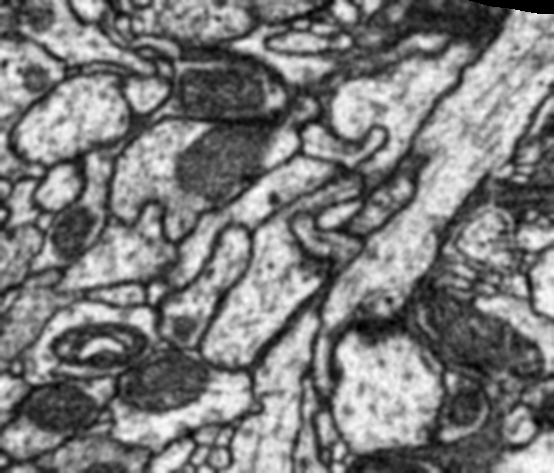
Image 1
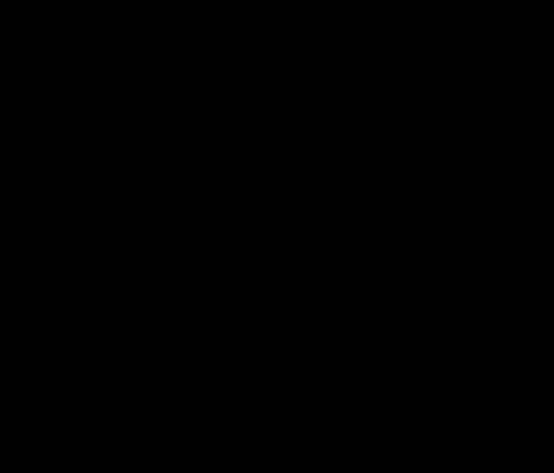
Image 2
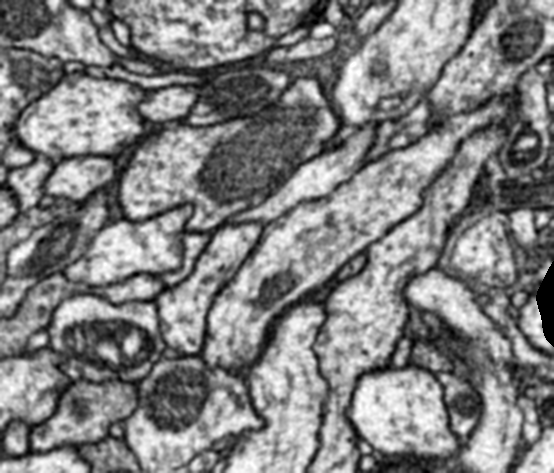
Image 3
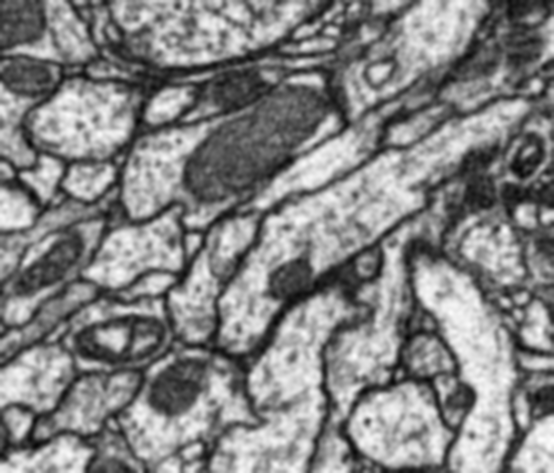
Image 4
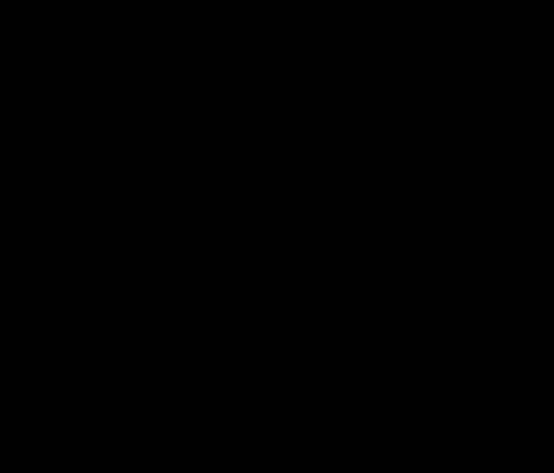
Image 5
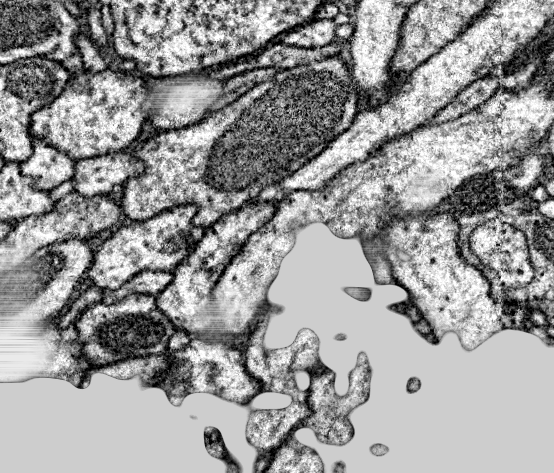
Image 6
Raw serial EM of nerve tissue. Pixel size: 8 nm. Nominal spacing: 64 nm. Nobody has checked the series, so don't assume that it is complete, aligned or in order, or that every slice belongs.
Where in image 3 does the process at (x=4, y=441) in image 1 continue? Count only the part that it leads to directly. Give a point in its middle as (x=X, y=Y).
(x=85, y=416)

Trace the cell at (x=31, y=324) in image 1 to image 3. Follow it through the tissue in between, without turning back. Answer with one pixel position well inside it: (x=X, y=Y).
(x=10, y=336)

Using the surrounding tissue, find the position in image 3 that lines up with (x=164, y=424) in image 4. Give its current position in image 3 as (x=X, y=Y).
(x=172, y=434)

